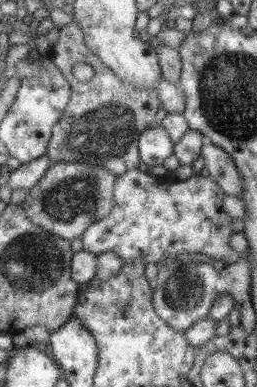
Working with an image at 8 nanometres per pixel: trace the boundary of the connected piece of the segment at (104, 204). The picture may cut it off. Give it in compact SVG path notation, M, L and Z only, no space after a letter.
M52 162L38 183L28 189L28 194L20 203L25 216L42 229L71 242L80 238L90 223L104 219L113 206L112 192L117 175L110 173L99 165L85 164L84 162Z

